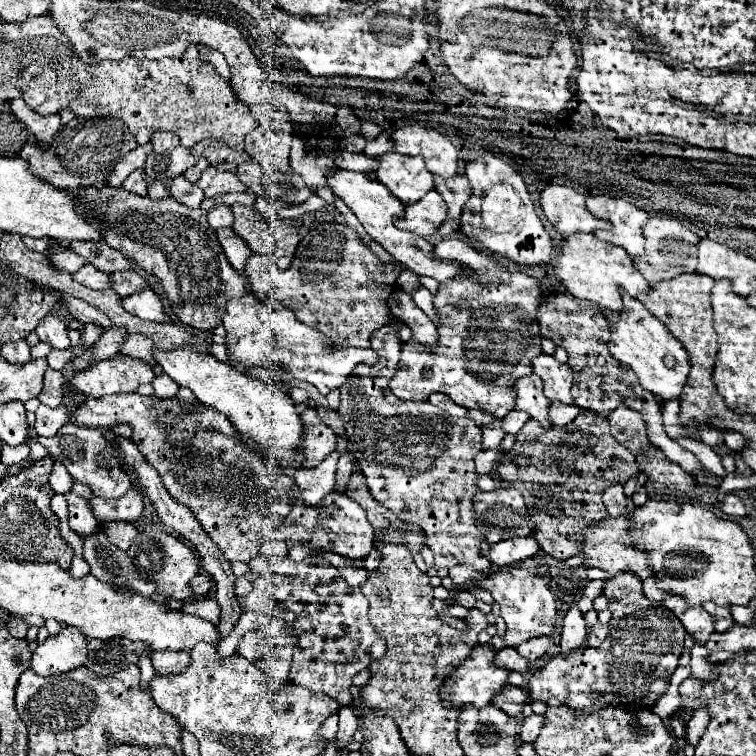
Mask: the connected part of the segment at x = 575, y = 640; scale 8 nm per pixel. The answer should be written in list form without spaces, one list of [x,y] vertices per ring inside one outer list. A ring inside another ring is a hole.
[[[570,607],[568,613],[564,615],[564,623],[562,623],[562,639],[560,639],[560,649],[562,653],[570,653],[578,647],[584,645],[586,641],[586,621],[584,615],[580,613],[578,607]]]

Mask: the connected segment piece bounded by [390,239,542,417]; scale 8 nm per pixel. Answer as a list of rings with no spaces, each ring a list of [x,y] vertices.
[[[444,239],[434,245],[434,251],[440,257],[472,267],[476,277],[470,279],[476,281],[462,279],[440,285],[434,295],[434,305],[442,317],[436,325],[440,335],[438,353],[428,357],[426,349],[414,339],[404,343],[390,389],[404,401],[426,401],[430,393],[440,391],[466,409],[482,409],[496,417],[504,417],[514,407],[514,393],[510,387],[522,373],[530,373],[516,365],[530,365],[532,357],[542,353],[536,319],[538,305],[542,303],[542,289],[532,275],[520,269],[500,267],[486,257],[484,251],[470,247],[460,239]]]

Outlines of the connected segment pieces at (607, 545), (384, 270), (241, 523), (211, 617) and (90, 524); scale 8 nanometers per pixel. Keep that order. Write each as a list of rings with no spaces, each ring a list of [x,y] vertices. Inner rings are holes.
[[[628,515],[606,517],[596,527],[596,533],[584,535],[584,567],[600,567],[610,575],[616,575],[618,571],[630,571],[640,579],[652,577],[646,553],[634,549],[634,545],[626,545],[620,539],[622,533],[630,533]]]
[[[316,223],[298,243],[296,255],[286,271],[278,271],[274,265],[268,269],[266,256],[251,254],[244,274],[250,279],[250,289],[258,299],[278,299],[296,313],[302,323],[318,327],[332,339],[344,339],[352,347],[370,347],[370,335],[374,329],[390,319],[388,297],[394,291],[394,283],[402,273],[400,263],[384,263],[370,251],[370,247],[358,237],[346,223]]]
[[[126,393],[118,397],[102,397],[102,399],[86,399],[74,413],[76,423],[88,425],[88,427],[112,427],[114,423],[124,423],[132,427],[132,441],[144,455],[144,459],[160,473],[162,483],[166,485],[166,491],[174,497],[174,501],[186,505],[192,509],[194,517],[202,525],[202,529],[214,539],[214,543],[222,549],[228,561],[244,561],[250,563],[260,547],[266,541],[286,541],[288,545],[296,543],[310,543],[312,547],[320,547],[326,551],[334,551],[352,559],[362,559],[374,549],[374,527],[370,525],[366,511],[350,499],[346,493],[332,491],[328,493],[316,507],[306,505],[304,501],[296,499],[300,495],[300,489],[296,487],[292,475],[288,475],[284,469],[280,473],[270,473],[266,457],[258,457],[258,453],[250,451],[244,443],[226,437],[224,433],[218,431],[198,431],[190,441],[184,441],[182,445],[176,445],[174,449],[166,449],[166,437],[170,437],[174,423],[178,415],[184,413],[196,413],[198,411],[198,401],[192,403],[180,403],[178,399],[160,399],[160,397],[144,397],[138,393]],[[280,495],[290,497],[290,513],[284,519],[272,519],[268,515],[268,507],[274,505],[274,499]]]
[[[198,597],[198,599],[192,601],[192,603],[184,603],[182,613],[196,615],[196,617],[200,617],[200,619],[206,619],[206,621],[214,623],[214,625],[220,625],[220,609],[218,609],[218,603],[216,603],[214,599]]]
[[[74,491],[66,493],[66,501],[68,501],[68,511],[70,511],[70,529],[80,533],[80,535],[92,535],[98,531],[98,521],[92,517],[90,505],[84,497],[76,495]]]

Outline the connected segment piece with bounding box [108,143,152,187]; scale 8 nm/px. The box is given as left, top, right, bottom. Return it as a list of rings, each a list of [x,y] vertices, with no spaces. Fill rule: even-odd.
[[[146,143],[146,145],[142,145],[142,147],[138,145],[136,149],[132,149],[132,151],[114,167],[114,171],[110,173],[108,185],[110,185],[110,187],[120,187],[122,181],[124,181],[132,171],[144,167],[144,161],[146,161],[146,157],[148,157],[150,153],[152,153],[152,145],[150,145],[150,143]]]

